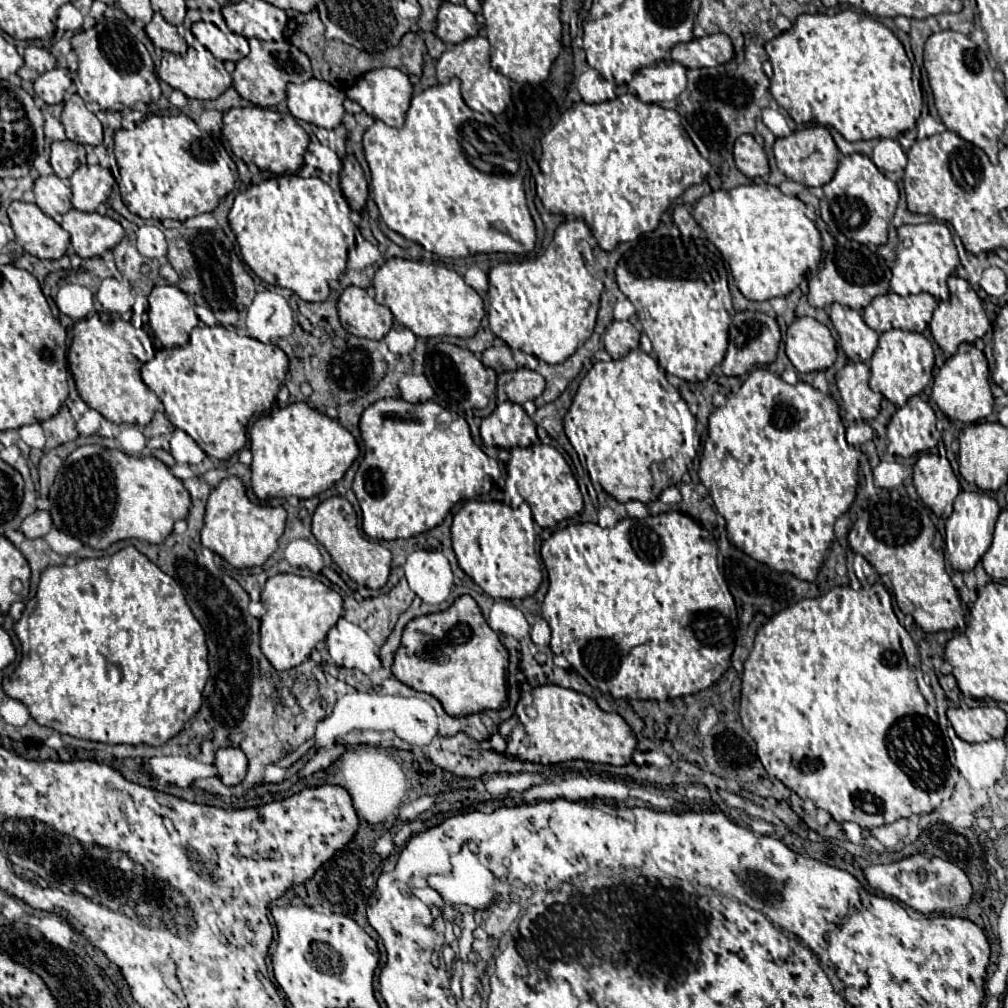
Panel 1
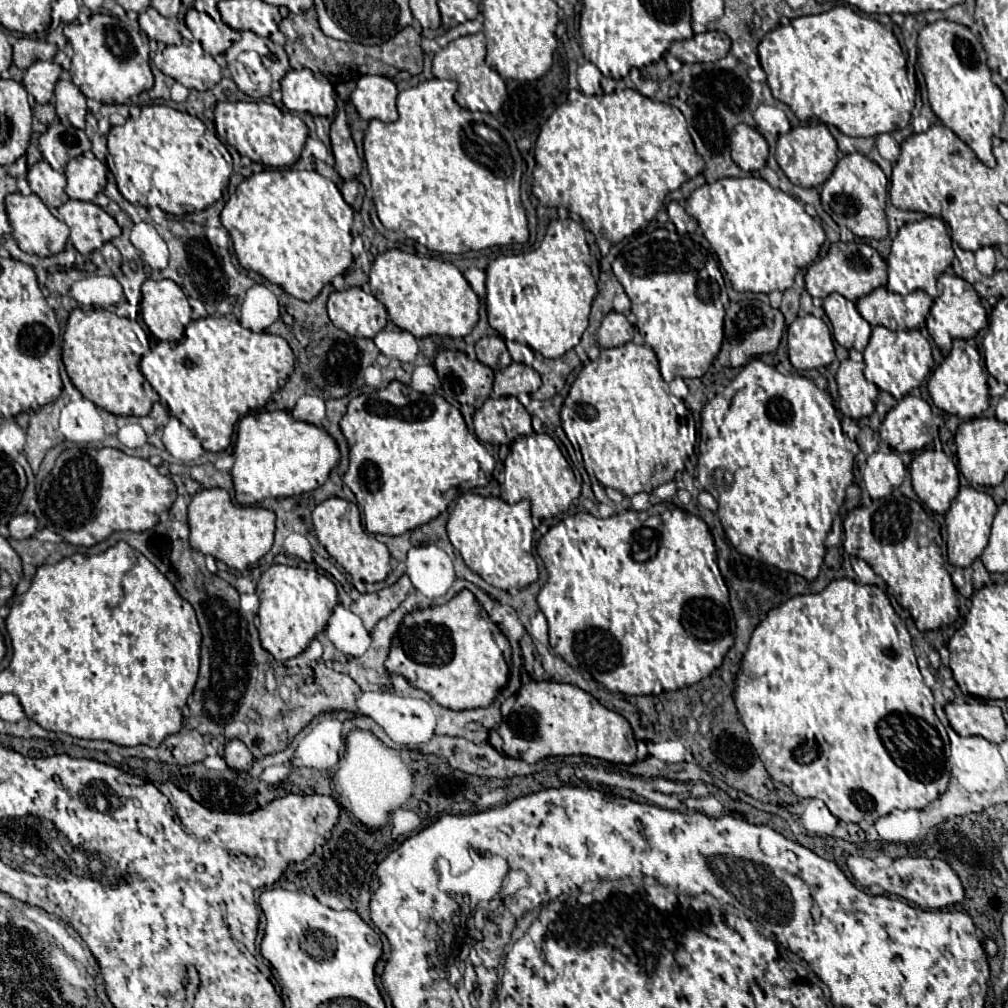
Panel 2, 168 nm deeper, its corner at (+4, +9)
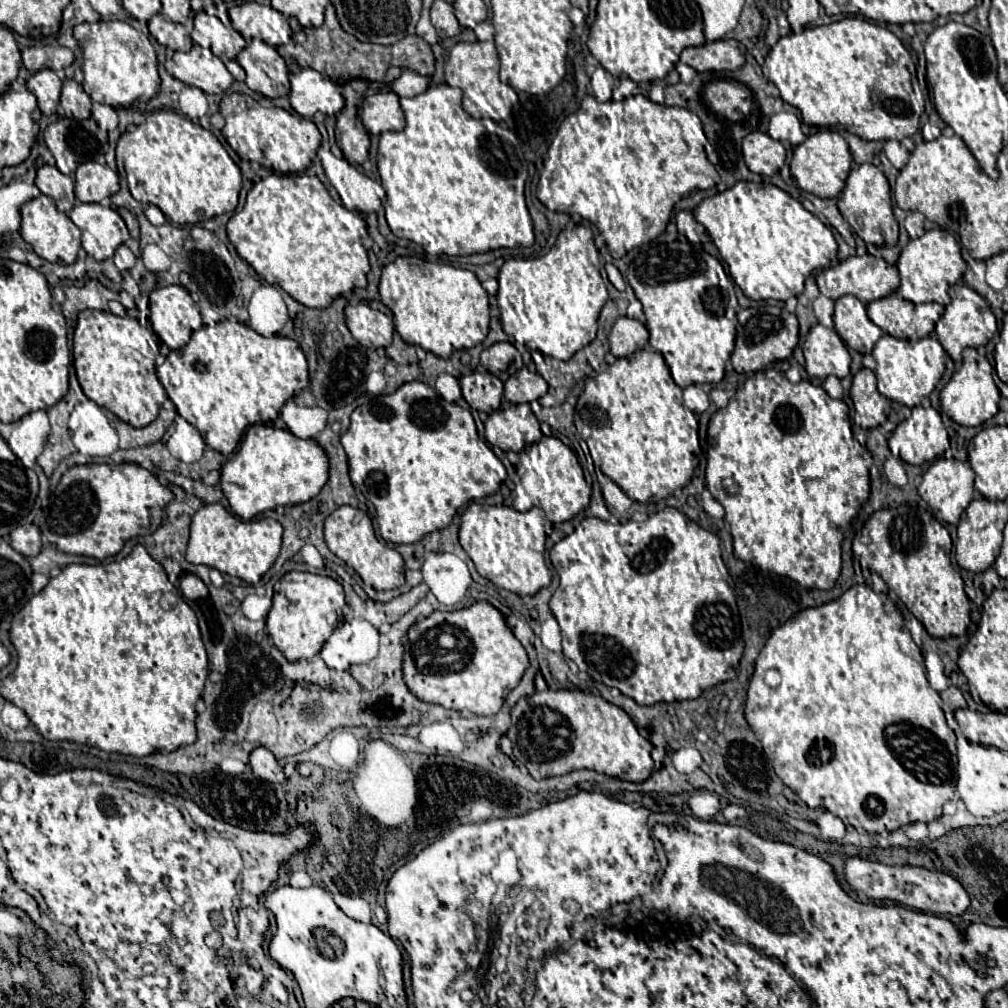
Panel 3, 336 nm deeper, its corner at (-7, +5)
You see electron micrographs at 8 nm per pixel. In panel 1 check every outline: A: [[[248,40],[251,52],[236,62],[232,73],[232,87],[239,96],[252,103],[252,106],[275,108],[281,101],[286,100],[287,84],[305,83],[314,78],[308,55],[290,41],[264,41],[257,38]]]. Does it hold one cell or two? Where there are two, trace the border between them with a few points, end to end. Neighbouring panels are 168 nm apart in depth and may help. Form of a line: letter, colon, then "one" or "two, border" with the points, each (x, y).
A: one

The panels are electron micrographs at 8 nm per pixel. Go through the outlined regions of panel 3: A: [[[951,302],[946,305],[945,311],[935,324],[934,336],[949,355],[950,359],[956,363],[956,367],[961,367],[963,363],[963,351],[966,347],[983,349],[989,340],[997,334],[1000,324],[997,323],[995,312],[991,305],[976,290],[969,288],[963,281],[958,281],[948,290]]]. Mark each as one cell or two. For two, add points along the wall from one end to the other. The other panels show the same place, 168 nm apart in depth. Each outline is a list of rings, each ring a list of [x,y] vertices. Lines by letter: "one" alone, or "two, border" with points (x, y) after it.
A: one

